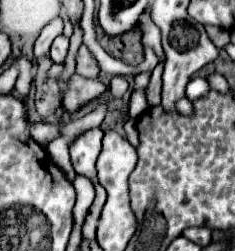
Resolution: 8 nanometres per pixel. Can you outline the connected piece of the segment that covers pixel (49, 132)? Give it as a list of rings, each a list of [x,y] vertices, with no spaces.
[[[38,122],[30,128],[30,134],[38,142],[50,142],[58,136],[58,130],[60,130],[60,126],[54,126],[54,124],[48,124],[48,122]]]

